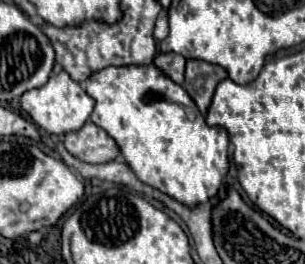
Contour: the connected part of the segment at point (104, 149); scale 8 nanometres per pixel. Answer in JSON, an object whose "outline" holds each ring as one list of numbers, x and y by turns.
{"outline":[[87,121,79,131,67,133,63,143,73,157,85,163,107,163,119,155,117,143,93,121]]}

